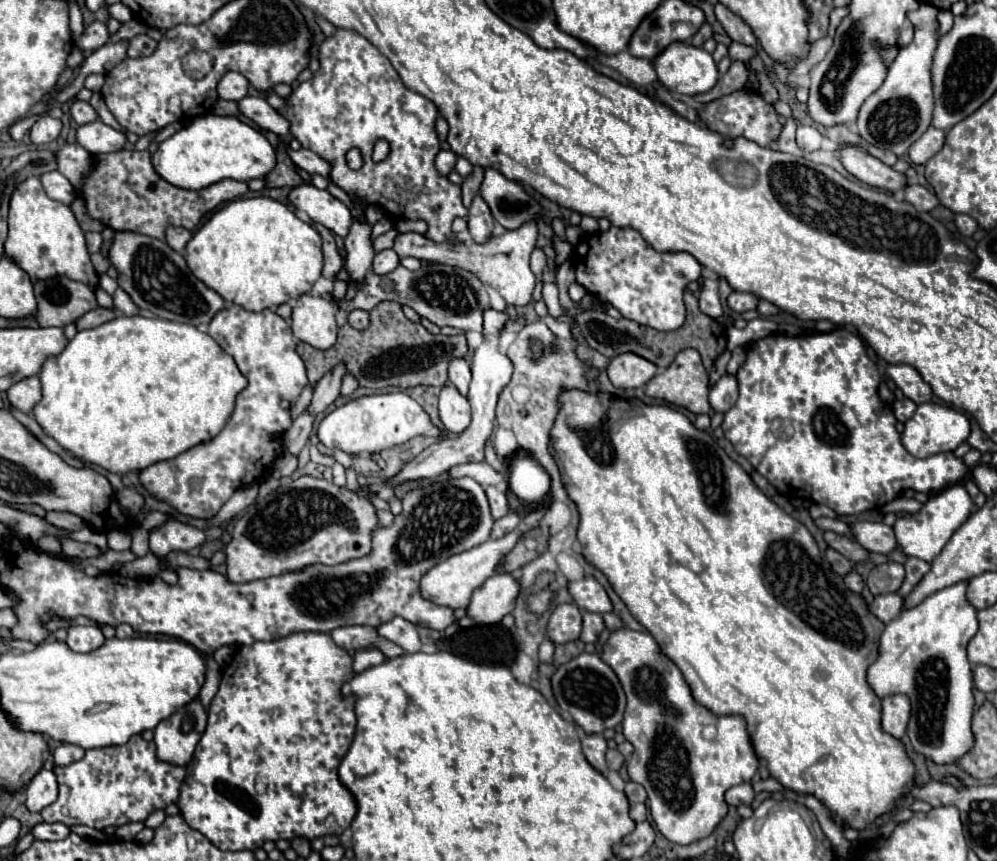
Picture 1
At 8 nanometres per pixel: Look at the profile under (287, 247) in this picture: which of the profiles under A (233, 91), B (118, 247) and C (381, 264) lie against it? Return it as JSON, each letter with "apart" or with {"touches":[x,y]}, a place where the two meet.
{"A":"apart","B":{"touches":[201,280]},"C":"apart"}

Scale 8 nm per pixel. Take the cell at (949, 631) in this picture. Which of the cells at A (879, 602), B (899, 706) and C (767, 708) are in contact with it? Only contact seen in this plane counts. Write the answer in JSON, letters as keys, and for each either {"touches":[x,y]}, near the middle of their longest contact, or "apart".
{"A":{"touches":[894,618]},"B":{"touches":[909,704]},"C":{"touches":[873,662]}}

